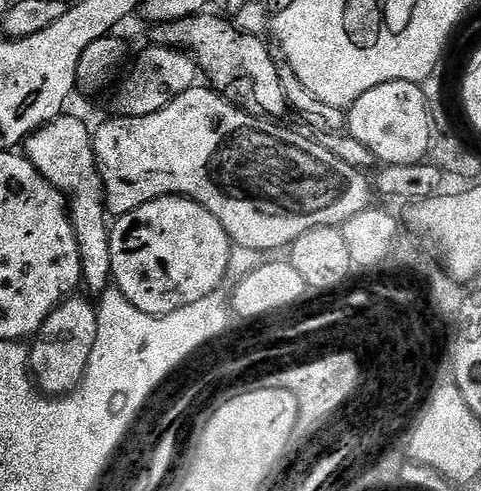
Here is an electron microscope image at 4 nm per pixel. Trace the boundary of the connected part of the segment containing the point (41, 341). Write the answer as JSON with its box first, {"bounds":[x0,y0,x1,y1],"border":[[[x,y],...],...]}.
{"bounds":[28,298,97,397],"border":[[[78,298],[62,300],[60,306],[42,322],[41,329],[32,339],[34,348],[31,346],[28,351],[28,366],[32,378],[39,392],[50,397],[69,395],[77,387],[88,369],[92,345],[96,345],[97,306],[89,298]]]}

